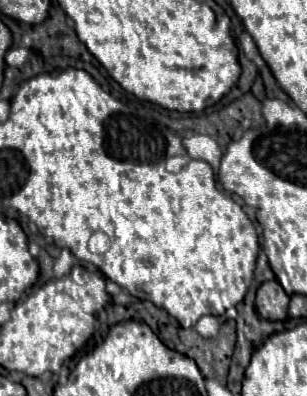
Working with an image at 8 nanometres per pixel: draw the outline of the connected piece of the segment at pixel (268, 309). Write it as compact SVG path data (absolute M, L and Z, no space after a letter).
M277 280L263 282L257 290L257 312L265 320L285 320L287 318L289 296Z

